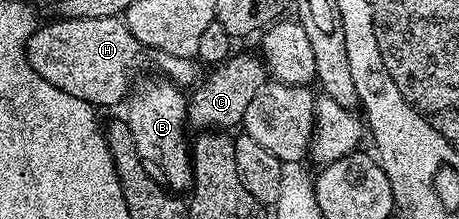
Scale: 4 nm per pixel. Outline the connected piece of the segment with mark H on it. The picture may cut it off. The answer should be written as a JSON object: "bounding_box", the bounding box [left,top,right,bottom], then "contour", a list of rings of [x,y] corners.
{"bounding_box":[27,17,145,109],"contour":[[[83,17],[81,19],[56,18],[55,23],[38,26],[27,42],[27,63],[49,85],[57,85],[69,97],[81,97],[81,101],[96,109],[115,107],[128,98],[132,90],[131,78],[143,63],[145,48],[129,33],[122,18]]]}

